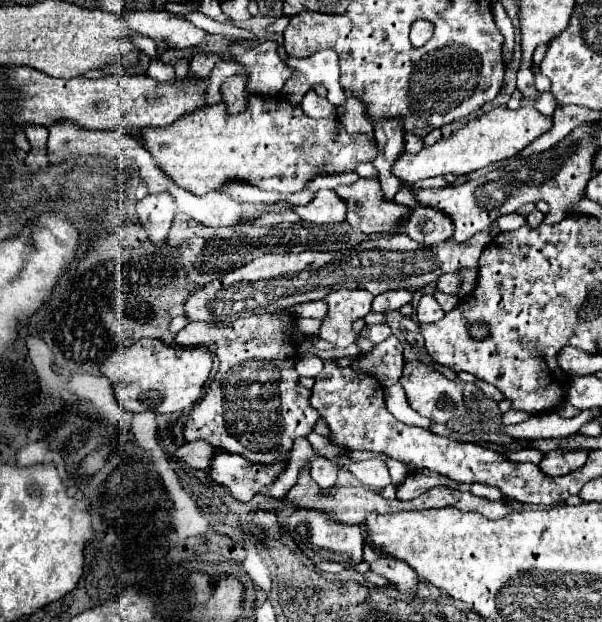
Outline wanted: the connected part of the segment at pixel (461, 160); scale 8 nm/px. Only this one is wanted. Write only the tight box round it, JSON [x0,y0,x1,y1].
[393,106,551,184]

